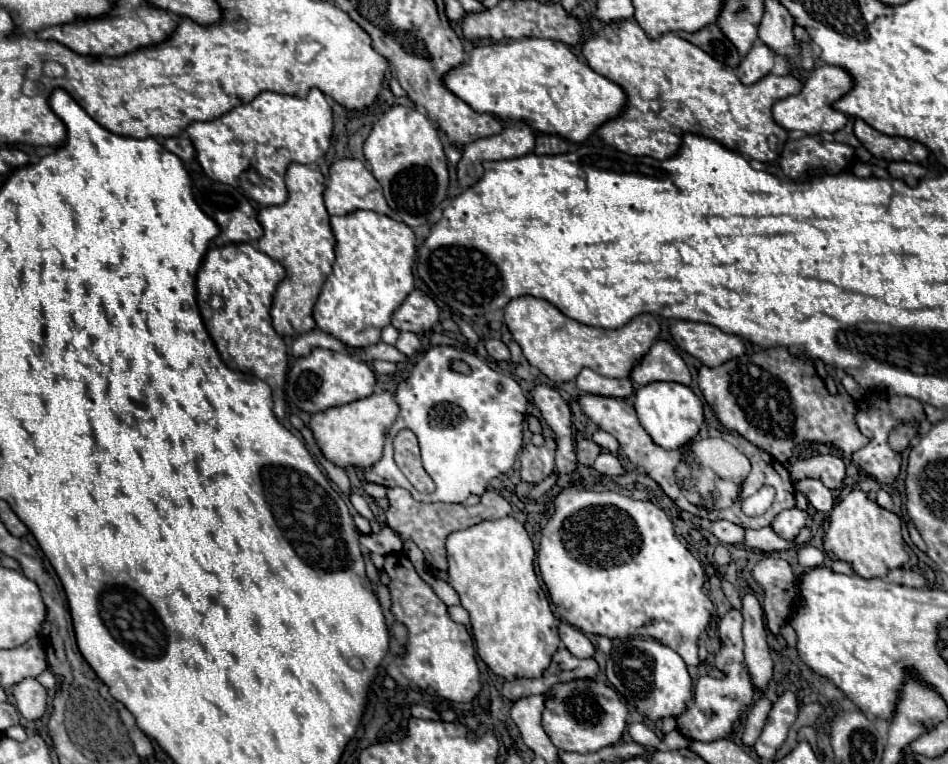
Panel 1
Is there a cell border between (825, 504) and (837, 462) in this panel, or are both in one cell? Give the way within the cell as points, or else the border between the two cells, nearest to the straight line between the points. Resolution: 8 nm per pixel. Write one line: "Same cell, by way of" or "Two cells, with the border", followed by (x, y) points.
Two cells, with the border (794, 480), (804, 478), (818, 479), (825, 487), (835, 492)

